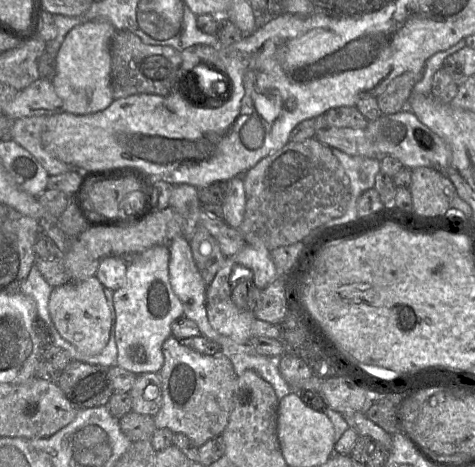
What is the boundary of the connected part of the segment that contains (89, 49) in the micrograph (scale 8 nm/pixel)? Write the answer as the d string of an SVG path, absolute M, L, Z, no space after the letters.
M88 21L73 27L64 38L56 56L52 83L66 112L76 115L97 113L115 100L111 87L110 45L116 31L108 21Z

